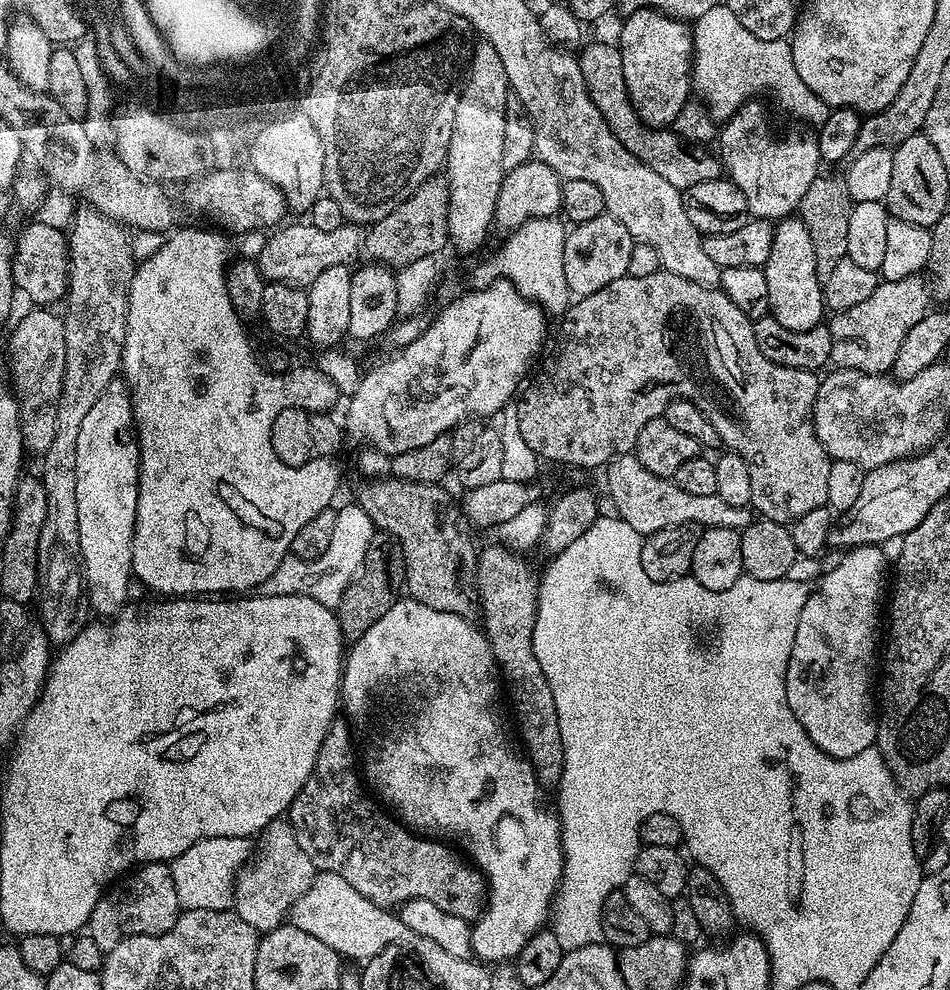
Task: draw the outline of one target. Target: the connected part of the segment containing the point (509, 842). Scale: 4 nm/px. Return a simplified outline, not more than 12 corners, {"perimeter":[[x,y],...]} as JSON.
{"perimeter":[[397,598],[339,703],[367,787],[461,840],[471,955],[515,958],[564,876],[488,637]]}

